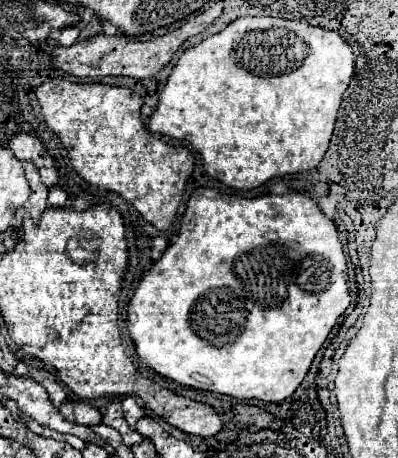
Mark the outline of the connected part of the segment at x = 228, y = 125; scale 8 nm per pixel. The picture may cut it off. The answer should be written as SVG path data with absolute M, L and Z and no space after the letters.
M240 17L240 19L232 21L230 25L226 25L226 29L210 35L208 39L200 41L198 45L188 47L180 55L178 63L172 67L172 73L170 73L170 77L168 77L168 81L166 81L162 93L160 93L158 107L148 119L148 129L152 133L162 133L162 135L170 135L174 139L188 141L200 153L200 157L204 161L204 169L206 169L208 175L216 177L218 181L222 181L224 185L228 185L232 189L248 191L248 189L254 189L254 187L266 183L272 177L314 169L322 161L322 157L328 149L330 137L332 137L332 129L334 129L334 123L336 123L336 113L338 113L338 107L340 107L342 93L346 91L346 87L352 79L352 69L354 69L352 63L354 63L352 47L336 31L314 27L308 21L300 21L300 19Z

